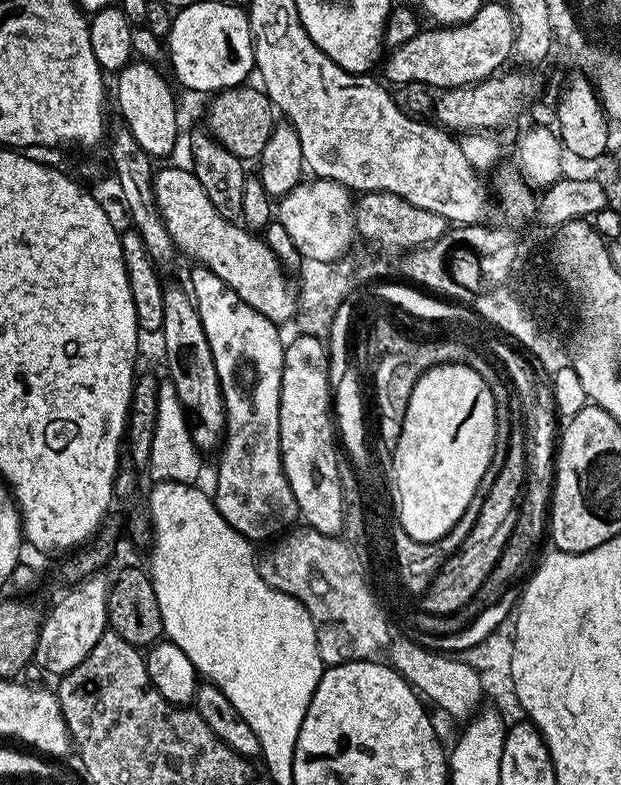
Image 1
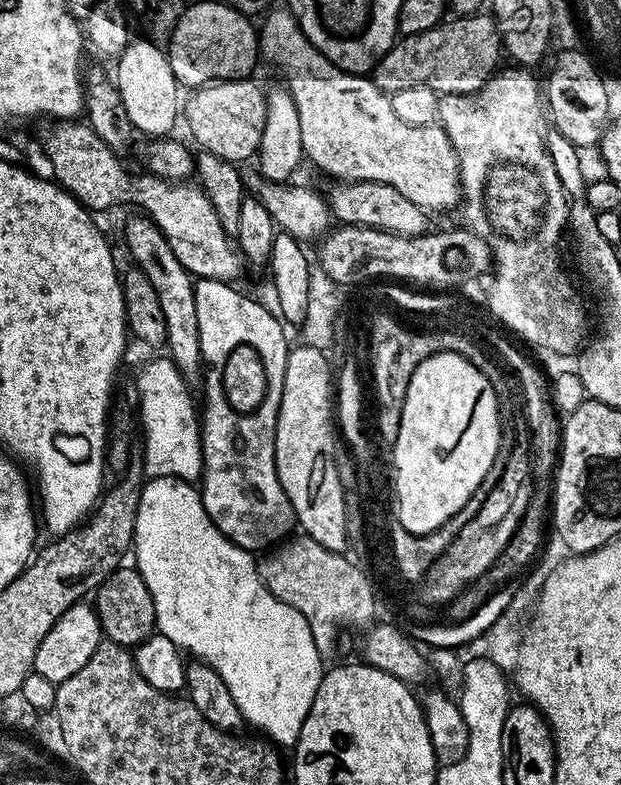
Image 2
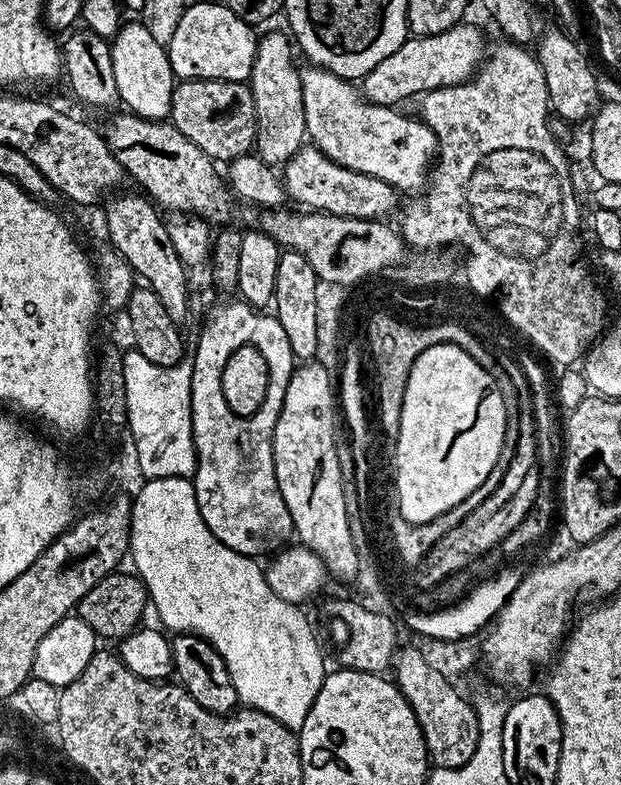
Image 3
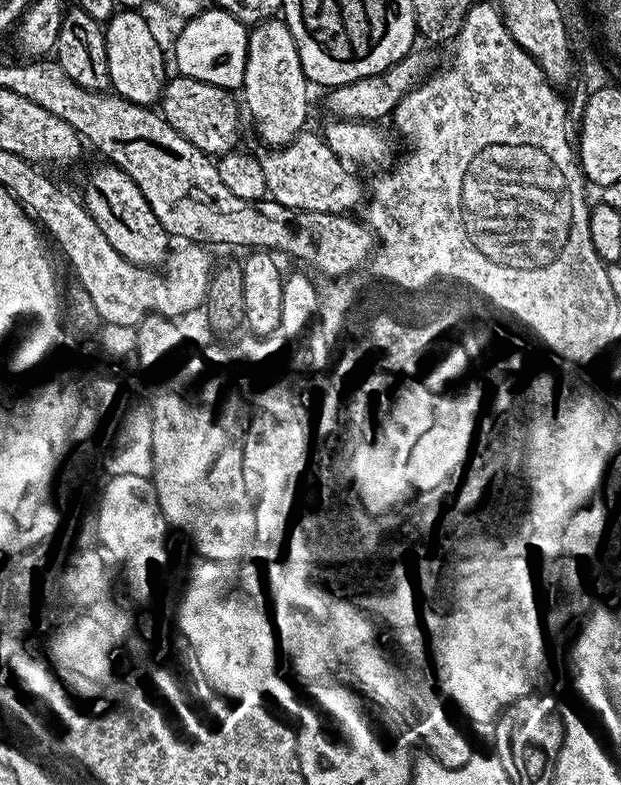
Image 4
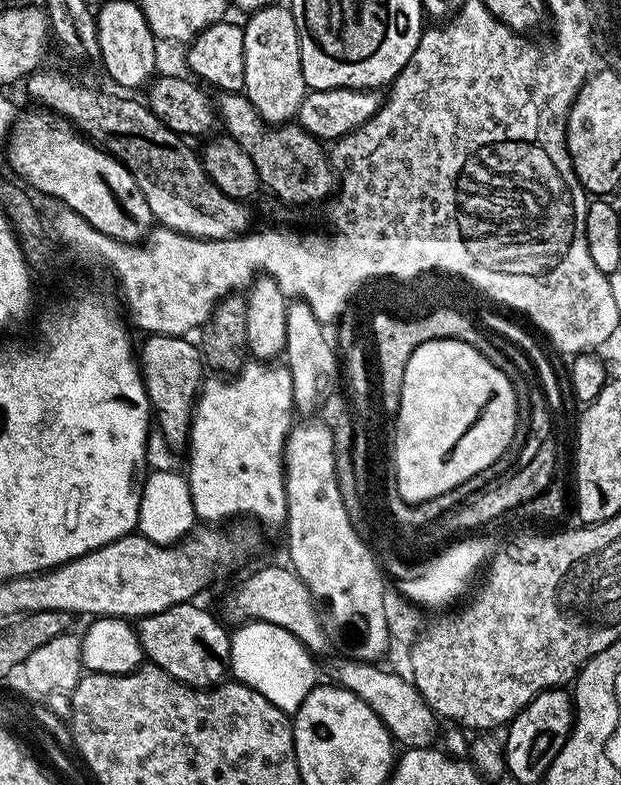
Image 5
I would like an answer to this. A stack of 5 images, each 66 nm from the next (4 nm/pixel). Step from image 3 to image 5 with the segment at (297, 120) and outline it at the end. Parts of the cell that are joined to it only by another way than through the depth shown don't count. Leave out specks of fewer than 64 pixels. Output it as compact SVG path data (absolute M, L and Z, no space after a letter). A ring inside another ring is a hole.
M273 2L269 8L259 8L243 21L244 37L244 95L258 110L258 114L268 124L286 124L296 120L296 111L302 106L302 98L306 91L304 75L302 74L302 54L298 46L298 26L294 26L294 18L289 9Z

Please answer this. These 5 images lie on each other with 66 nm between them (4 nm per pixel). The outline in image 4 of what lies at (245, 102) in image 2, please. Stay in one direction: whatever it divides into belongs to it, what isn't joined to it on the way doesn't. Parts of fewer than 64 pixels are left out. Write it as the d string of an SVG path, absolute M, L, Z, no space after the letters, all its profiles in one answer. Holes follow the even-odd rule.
M176 74L176 75L173 75L173 77L174 77L173 80L171 77L171 79L169 79L167 83L165 83L164 90L163 92L160 93L160 98L158 101L158 111L160 115L163 116L164 120L168 122L170 126L172 126L174 130L178 132L178 134L182 134L182 136L186 138L188 142L190 142L194 146L197 146L198 149L202 150L208 155L218 158L228 152L235 151L235 148L239 145L237 144L237 142L238 142L238 134L240 132L240 112L242 116L242 110L241 110L239 101L237 100L237 97L235 100L235 98L233 97L235 95L229 89L225 89L218 86L212 86L206 82L198 82L197 79L192 79L189 76L181 76L179 74Z

